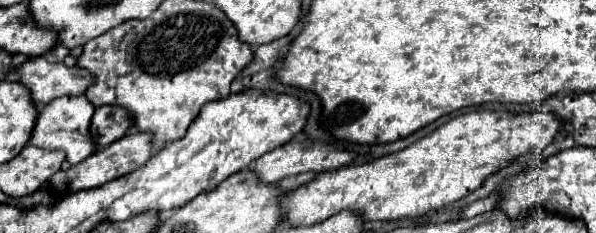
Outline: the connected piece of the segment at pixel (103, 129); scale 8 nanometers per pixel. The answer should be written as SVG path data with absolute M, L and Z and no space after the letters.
M100 106L94 112L90 134L96 148L106 148L114 140L122 138L126 130L132 126L132 118L124 108L118 106Z

